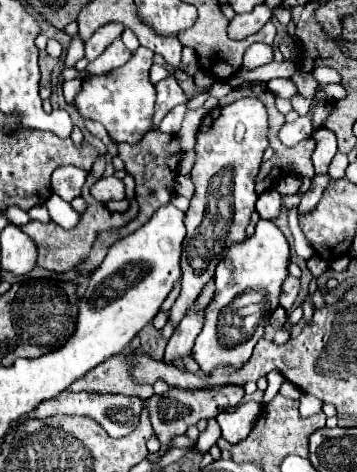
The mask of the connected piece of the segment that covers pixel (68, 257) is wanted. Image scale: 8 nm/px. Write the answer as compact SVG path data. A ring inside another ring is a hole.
M88 174L86 182L81 190L81 197L88 200L88 208L86 212L82 214L82 220L80 224L74 228L74 230L64 230L62 226L58 226L56 222L48 222L48 224L42 224L42 222L28 222L26 226L20 226L20 230L24 234L28 234L36 246L38 246L38 266L42 268L48 268L52 272L66 272L70 268L74 268L76 264L80 264L82 260L88 258L88 252L92 250L92 244L96 240L96 236L104 230L112 230L112 228L122 228L126 226L132 218L136 218L138 214L138 202L132 200L130 202L130 208L126 212L110 212L104 204L98 204L92 196L90 196L90 188L96 182L95 178Z

